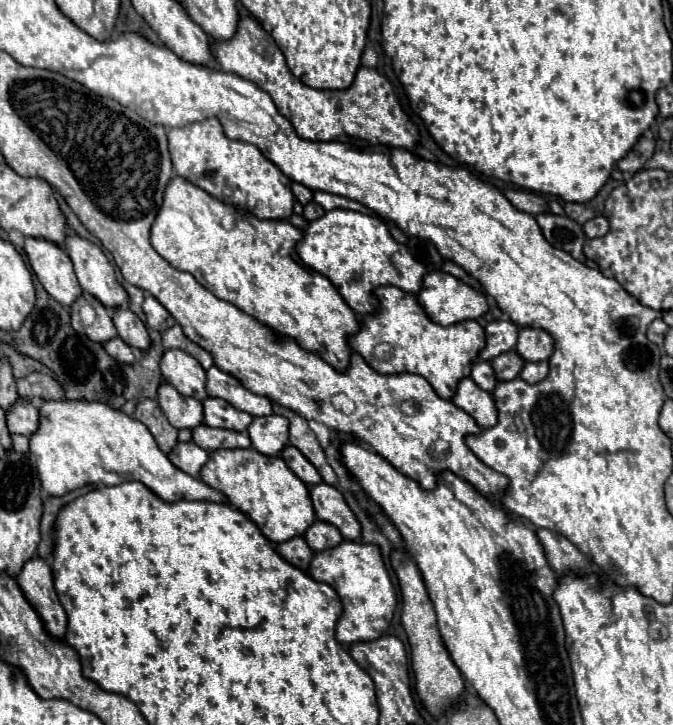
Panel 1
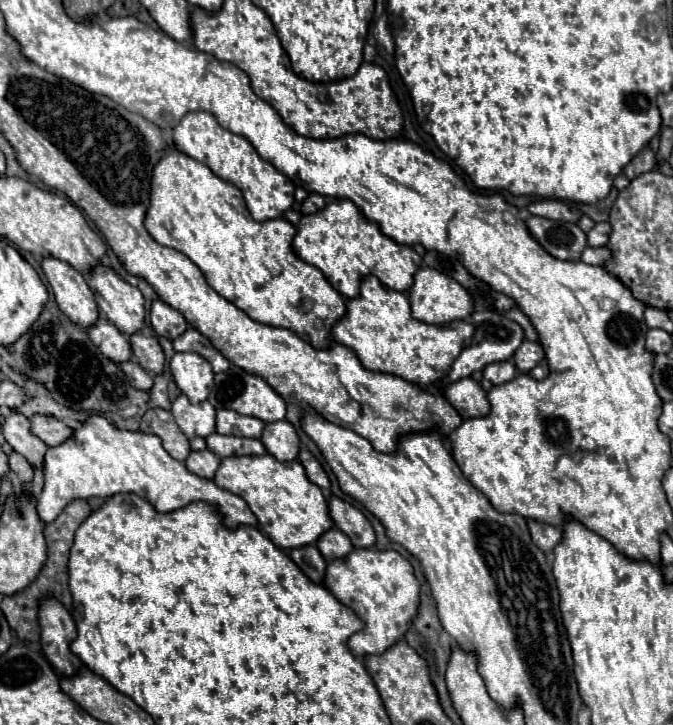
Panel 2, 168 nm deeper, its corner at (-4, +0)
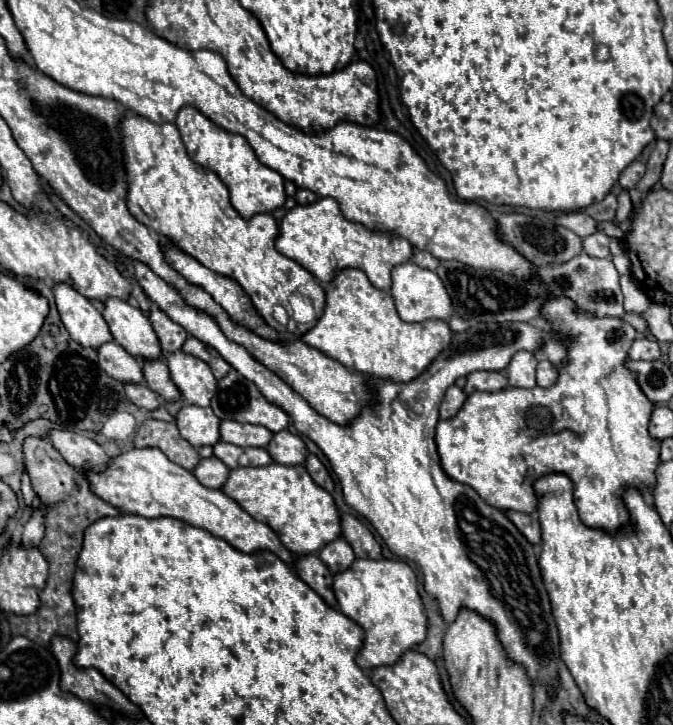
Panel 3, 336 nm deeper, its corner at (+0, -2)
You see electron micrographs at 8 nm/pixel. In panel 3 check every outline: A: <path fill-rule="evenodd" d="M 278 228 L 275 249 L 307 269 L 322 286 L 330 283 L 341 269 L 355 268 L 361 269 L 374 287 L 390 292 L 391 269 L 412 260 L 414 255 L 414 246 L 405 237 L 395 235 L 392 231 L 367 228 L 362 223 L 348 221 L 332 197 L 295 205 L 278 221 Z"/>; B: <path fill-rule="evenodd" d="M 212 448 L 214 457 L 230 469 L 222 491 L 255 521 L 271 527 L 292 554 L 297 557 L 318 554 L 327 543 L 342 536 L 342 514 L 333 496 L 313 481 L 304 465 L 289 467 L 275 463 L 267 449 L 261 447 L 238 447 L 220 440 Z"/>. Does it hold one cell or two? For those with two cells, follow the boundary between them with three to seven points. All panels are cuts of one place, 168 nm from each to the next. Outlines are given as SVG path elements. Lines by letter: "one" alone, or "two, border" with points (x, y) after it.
A: one
B: two, border (273, 462), (261, 466), (239, 466), (230, 470)

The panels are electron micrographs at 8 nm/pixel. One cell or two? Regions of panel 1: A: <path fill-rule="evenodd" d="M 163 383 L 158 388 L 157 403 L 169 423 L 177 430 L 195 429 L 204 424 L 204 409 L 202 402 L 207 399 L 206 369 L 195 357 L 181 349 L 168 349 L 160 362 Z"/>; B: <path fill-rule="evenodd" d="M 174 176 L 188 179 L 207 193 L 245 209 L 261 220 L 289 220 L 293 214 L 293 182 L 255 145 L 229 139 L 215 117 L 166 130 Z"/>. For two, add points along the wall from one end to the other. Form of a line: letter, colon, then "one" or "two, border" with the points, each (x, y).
A: two, border (163, 382), (168, 382), (184, 396), (192, 396), (201, 402)
B: one

